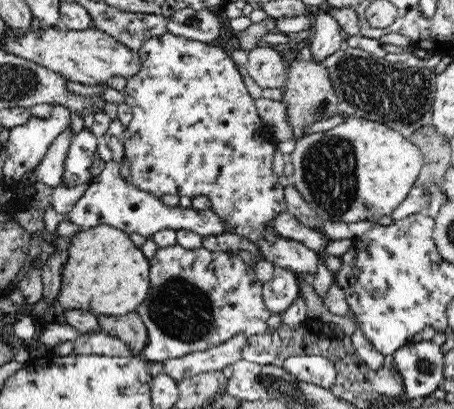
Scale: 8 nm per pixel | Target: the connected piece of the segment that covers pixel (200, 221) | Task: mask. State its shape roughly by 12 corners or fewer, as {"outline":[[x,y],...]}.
{"outline":[[105,163],[72,210],[47,207],[48,232],[112,226],[160,230],[223,232],[211,209],[168,206]]}

